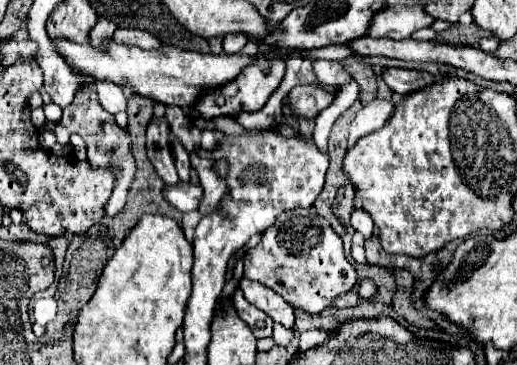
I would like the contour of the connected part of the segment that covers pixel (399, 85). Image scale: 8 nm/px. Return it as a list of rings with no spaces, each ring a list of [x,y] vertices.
[[[387,69],[383,73],[383,81],[399,95],[409,95],[413,91],[425,89],[435,83],[433,75],[425,71],[411,71],[411,69]]]

